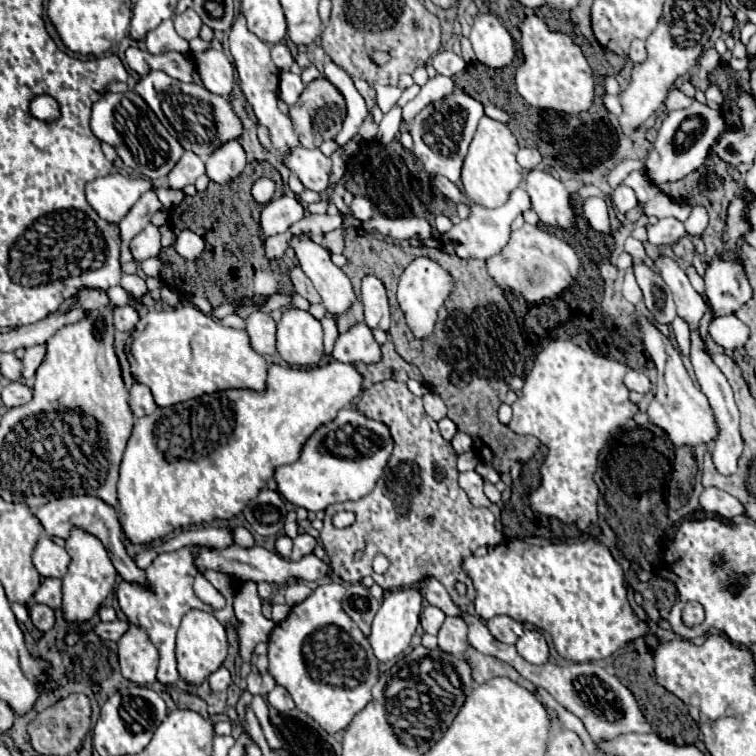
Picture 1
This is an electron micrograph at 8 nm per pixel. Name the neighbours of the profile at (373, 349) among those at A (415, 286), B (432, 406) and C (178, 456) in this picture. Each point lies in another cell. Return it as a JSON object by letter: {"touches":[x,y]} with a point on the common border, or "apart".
{"A":"apart","B":"apart","C":{"touches":[345,362]}}

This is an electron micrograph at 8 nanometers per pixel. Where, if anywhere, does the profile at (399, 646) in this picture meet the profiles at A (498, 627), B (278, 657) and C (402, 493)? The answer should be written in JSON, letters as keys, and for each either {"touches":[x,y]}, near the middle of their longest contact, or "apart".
{"A":"apart","B":{"touches":[373,651]},"C":{"touches":[401,588]}}

